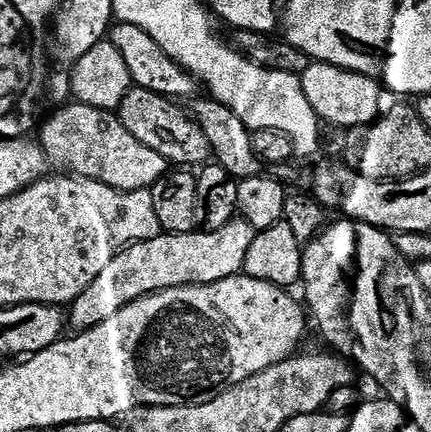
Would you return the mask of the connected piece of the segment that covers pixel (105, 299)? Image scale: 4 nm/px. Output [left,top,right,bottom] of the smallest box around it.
[70,219,257,331]

